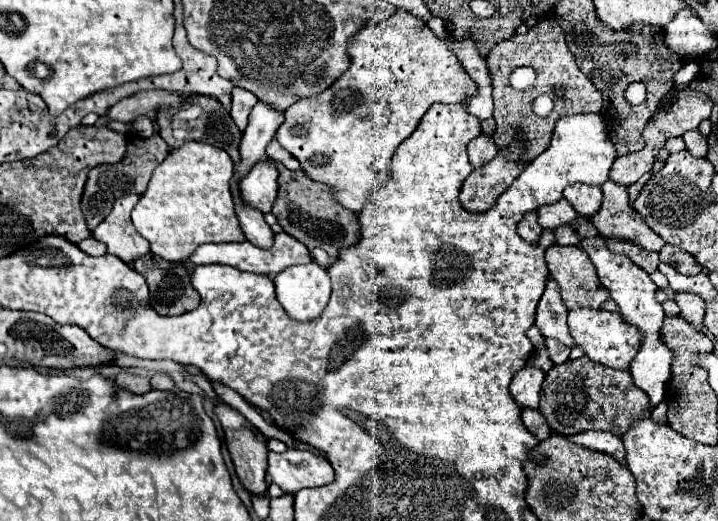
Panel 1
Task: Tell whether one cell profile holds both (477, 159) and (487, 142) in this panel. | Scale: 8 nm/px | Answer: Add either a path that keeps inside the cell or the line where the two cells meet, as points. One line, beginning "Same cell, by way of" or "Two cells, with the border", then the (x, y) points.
Same cell, by way of (477, 150)

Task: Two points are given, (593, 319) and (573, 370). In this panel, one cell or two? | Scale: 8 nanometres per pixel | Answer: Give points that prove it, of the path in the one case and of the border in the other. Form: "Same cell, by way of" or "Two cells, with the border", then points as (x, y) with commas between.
Two cells, with the border (585, 354), (594, 363), (600, 363), (600, 365), (621, 369), (622, 371), (629, 371)

